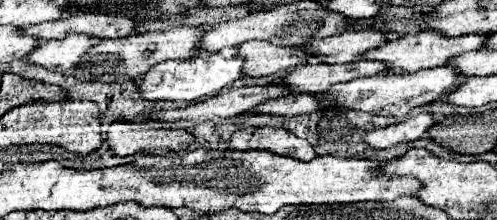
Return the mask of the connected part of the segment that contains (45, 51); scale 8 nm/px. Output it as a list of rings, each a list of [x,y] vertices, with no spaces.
[[[72,35],[58,41],[42,41],[42,45],[38,45],[26,59],[28,63],[40,65],[44,69],[64,73],[78,65],[82,53],[92,47],[90,41],[92,37],[86,35]]]

